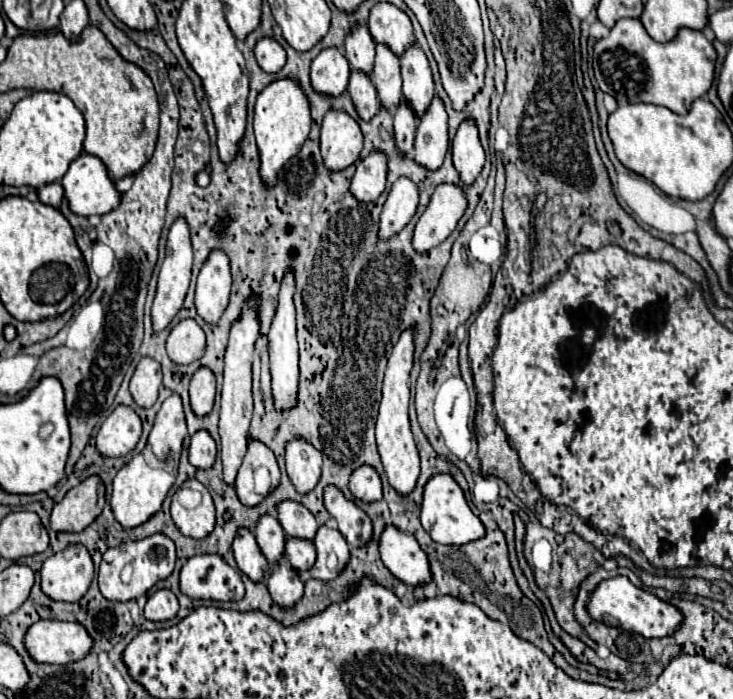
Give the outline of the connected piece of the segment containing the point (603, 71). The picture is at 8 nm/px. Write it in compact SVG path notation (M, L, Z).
M622 18L610 28L608 36L596 40L592 68L594 68L594 76L596 76L596 82L598 82L600 90L614 96L618 100L618 104L646 102L646 104L666 106L676 114L686 114L690 110L690 104L696 98L702 98L708 92L708 88L712 86L714 60L716 60L716 50L704 38L704 34L700 30L680 28L680 32L674 40L662 44L662 42L656 42L648 36L648 32L642 28L640 20Z

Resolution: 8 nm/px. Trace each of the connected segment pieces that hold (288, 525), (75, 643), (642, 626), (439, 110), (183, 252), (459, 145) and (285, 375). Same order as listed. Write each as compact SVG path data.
M280 500L276 504L276 518L280 520L286 536L298 536L298 538L314 538L314 528L318 528L316 518L312 512L302 506L296 500Z
M38 620L26 630L24 646L34 662L68 664L86 656L92 640L78 622Z
M614 576L614 578L602 580L590 592L586 610L588 610L590 618L596 620L596 622L608 620L610 626L642 634L644 638L662 638L662 636L668 636L682 622L682 614L678 612L678 608L674 608L668 602L662 602L652 592L646 592L646 590L634 586L626 576Z
M434 96L426 116L422 116L416 128L414 162L434 172L442 166L446 152L448 152L448 116L444 112L444 104L440 102L440 98Z
M178 218L170 232L168 232L168 242L166 242L166 258L164 264L160 268L158 274L158 290L154 296L154 304L152 304L152 322L154 322L154 330L164 330L170 320L176 316L176 312L182 308L182 302L186 298L188 292L188 284L190 284L190 272L192 272L192 246L190 246L190 230L184 218Z
M462 122L452 140L452 160L460 174L460 184L470 186L480 176L484 168L484 150L478 140L478 130L474 122Z
M288 272L282 280L282 290L278 298L278 310L268 334L270 340L270 368L272 368L272 390L280 410L294 406L294 388L298 388L298 342L296 342L296 316L294 316L294 276Z

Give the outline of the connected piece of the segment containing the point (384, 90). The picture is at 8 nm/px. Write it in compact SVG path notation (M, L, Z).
M378 44L376 64L370 80L378 92L382 108L390 112L394 112L402 100L402 80L398 76L398 68L400 68L398 58L384 44Z

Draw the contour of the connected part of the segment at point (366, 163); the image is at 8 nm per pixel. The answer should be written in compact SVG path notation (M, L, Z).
M378 150L370 152L358 162L356 174L350 182L350 192L360 202L374 202L384 192L386 184L386 156Z

